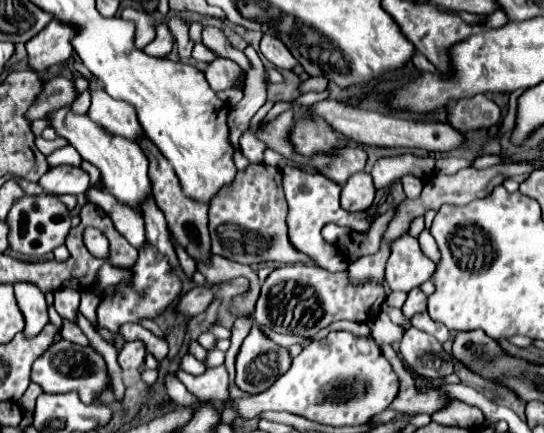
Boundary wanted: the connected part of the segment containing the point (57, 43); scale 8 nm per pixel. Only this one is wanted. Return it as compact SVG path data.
M54 19L46 29L42 29L36 37L32 37L26 43L32 69L42 73L50 65L64 63L72 55L74 35L76 35L76 27Z

